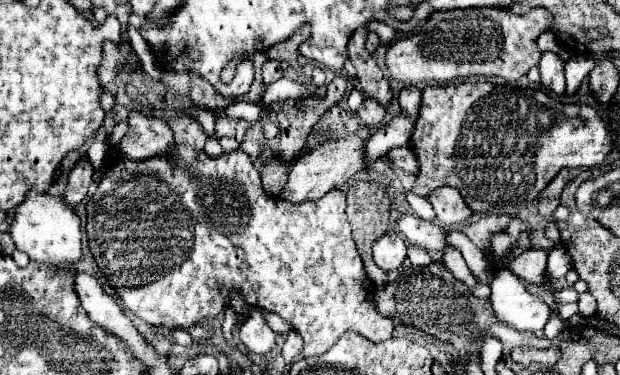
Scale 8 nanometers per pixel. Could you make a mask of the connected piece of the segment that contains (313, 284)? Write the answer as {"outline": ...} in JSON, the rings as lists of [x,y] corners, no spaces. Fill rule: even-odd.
{"outline":[[[176,145],[174,155],[152,157],[152,159],[140,161],[140,163],[128,163],[126,159],[120,163],[114,163],[112,169],[98,183],[98,189],[92,195],[92,199],[86,203],[86,211],[88,211],[86,235],[88,235],[90,251],[92,251],[98,267],[102,271],[106,271],[104,277],[108,279],[108,283],[116,291],[116,295],[122,299],[122,303],[136,317],[144,319],[150,325],[162,325],[166,329],[170,329],[170,327],[188,329],[192,325],[208,321],[212,317],[216,317],[222,311],[222,307],[228,305],[230,289],[238,289],[240,295],[246,299],[246,303],[260,307],[264,311],[278,313],[284,321],[288,321],[294,327],[294,331],[304,339],[302,357],[314,357],[314,355],[326,353],[340,339],[340,335],[344,331],[356,331],[362,337],[370,339],[372,343],[380,343],[380,341],[386,341],[392,337],[392,331],[394,331],[392,319],[382,317],[376,311],[376,305],[374,305],[376,285],[366,277],[362,259],[360,259],[356,243],[352,239],[350,223],[346,219],[346,193],[342,189],[332,189],[318,201],[304,201],[304,203],[294,205],[290,201],[284,201],[278,197],[268,197],[264,193],[264,189],[260,187],[260,173],[254,169],[254,165],[250,163],[250,157],[244,151],[236,149],[232,153],[222,153],[220,157],[210,159],[204,151],[194,151],[190,145],[186,145],[186,147]]]}

